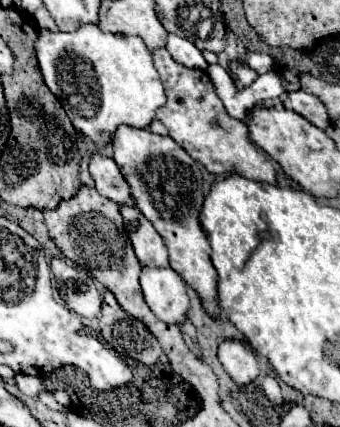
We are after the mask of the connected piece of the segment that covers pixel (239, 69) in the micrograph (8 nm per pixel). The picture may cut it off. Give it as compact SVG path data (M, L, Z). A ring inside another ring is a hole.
M232 60L228 72L230 72L230 76L232 76L232 80L238 88L246 88L258 78L258 72L252 70L246 62L240 62L240 60Z

